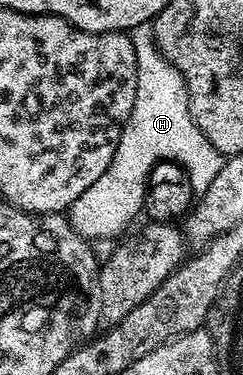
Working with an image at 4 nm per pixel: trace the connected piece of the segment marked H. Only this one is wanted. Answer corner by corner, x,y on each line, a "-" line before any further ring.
154,23
138,24
130,29
129,35
133,42
133,54
137,54
137,94
133,102
133,110
123,127
121,138
117,142
117,150
113,154
113,162
109,162
109,170
77,198
69,209
69,219
71,227
79,233
80,236
88,241
111,240
114,236
122,237
127,227
135,220
138,212
142,213
147,199
147,179
153,170
153,166
161,160
175,160
189,174
189,182
197,194
209,190
213,178
221,174
221,166
225,159
223,153
218,152
209,142
209,138
204,134
189,110
189,98
187,97
187,83
183,75
177,70
177,66
164,58
159,52
159,47
155,41

